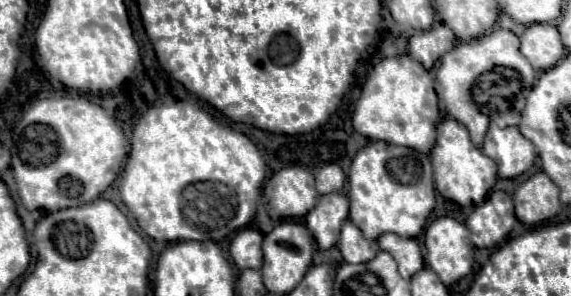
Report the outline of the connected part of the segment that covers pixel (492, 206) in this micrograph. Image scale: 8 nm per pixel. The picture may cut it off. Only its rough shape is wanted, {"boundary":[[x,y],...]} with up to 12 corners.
{"boundary":[[492,192],[466,218],[476,248],[502,244],[514,222],[512,198]]}

